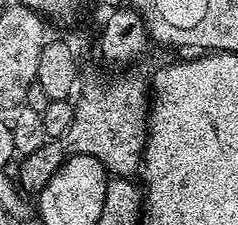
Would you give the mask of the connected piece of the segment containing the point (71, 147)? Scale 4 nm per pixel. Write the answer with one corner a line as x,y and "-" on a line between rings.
110,77
107,81
90,81
86,86
81,86
74,104
74,118
61,138
61,144
66,144
66,151
62,149
50,149
44,147
40,151
32,151
23,156
18,162
18,177
16,184
23,194
37,195
41,193
48,179
65,163
70,155
93,155
100,159
100,163
106,168
107,174
116,177
133,178
139,172
142,163
142,153
146,149
146,127
148,124
148,85
138,77

